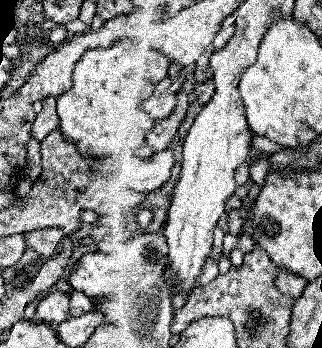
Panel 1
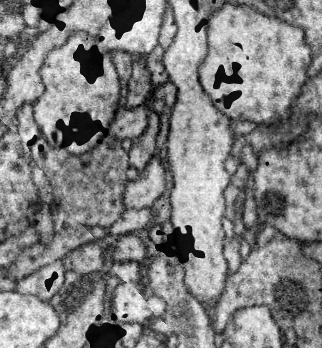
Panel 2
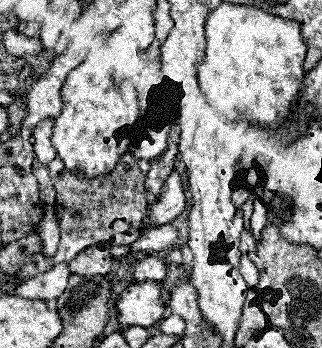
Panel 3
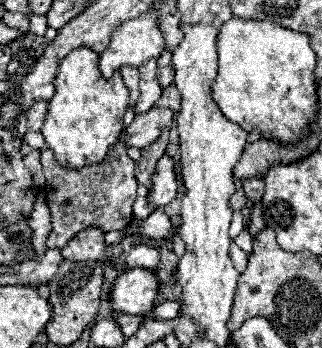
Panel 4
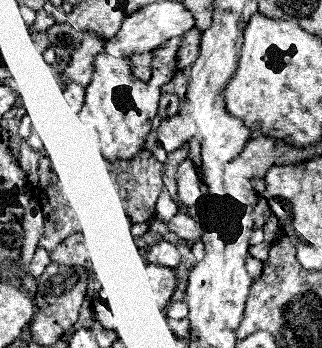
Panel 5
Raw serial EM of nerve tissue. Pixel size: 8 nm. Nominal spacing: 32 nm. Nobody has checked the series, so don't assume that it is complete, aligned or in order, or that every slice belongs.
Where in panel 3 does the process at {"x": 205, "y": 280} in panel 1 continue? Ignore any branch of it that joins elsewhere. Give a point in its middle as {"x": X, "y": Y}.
{"x": 250, "y": 271}

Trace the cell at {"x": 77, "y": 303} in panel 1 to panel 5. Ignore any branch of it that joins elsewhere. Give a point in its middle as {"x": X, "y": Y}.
{"x": 106, "y": 338}

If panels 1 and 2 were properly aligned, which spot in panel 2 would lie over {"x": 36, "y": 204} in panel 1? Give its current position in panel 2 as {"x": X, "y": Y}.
{"x": 60, "y": 230}

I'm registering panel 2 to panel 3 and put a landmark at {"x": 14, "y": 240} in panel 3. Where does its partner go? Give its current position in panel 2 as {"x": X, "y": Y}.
{"x": 11, "y": 236}

